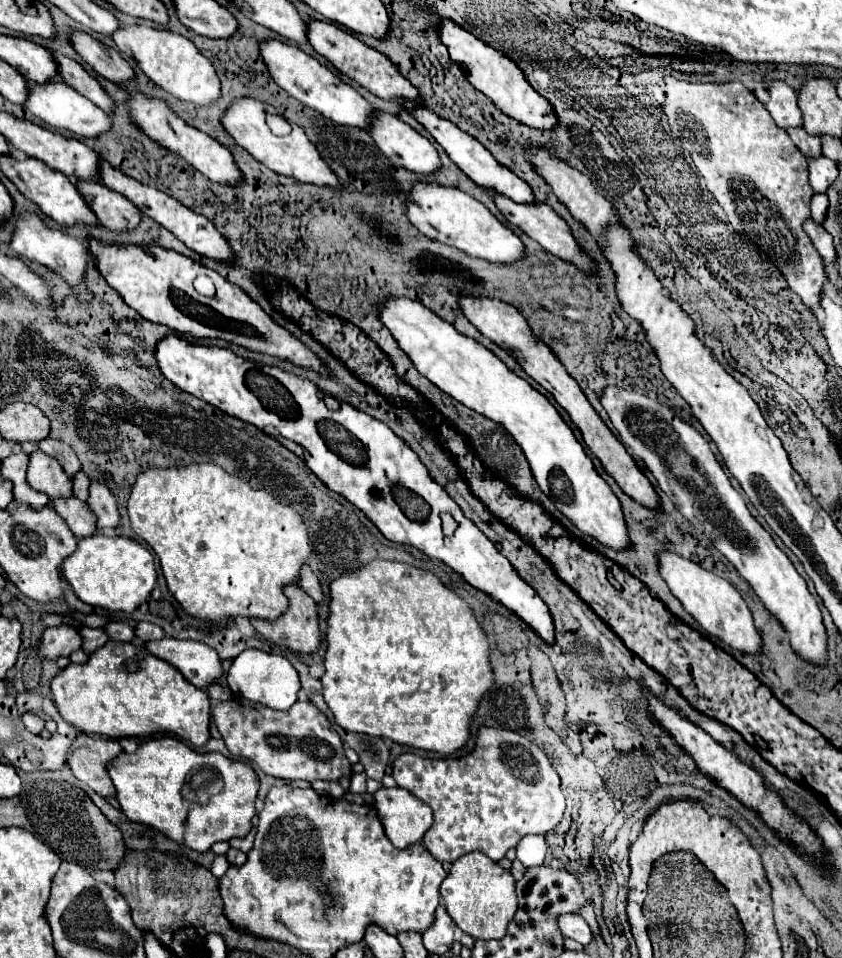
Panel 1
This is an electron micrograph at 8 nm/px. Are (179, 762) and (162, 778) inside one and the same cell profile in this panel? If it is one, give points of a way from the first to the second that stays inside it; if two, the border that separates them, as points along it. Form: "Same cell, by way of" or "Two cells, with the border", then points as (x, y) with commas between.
Same cell, by way of (167, 766)

